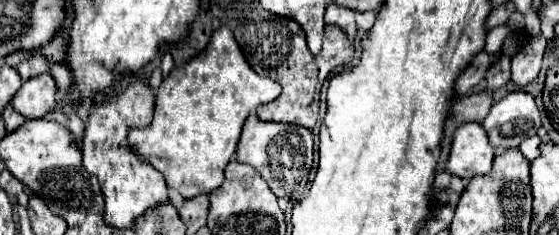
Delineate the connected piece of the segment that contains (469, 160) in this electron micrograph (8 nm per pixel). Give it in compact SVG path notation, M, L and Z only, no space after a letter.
M464 123L456 129L452 137L452 149L446 161L446 171L472 179L476 175L490 173L494 159L494 149L488 145L488 135L480 123Z

